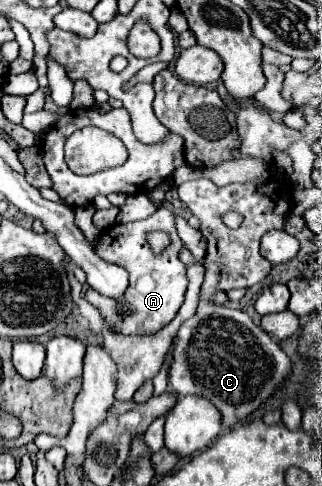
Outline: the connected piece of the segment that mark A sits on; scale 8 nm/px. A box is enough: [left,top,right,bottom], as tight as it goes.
[84,208,188,336]

